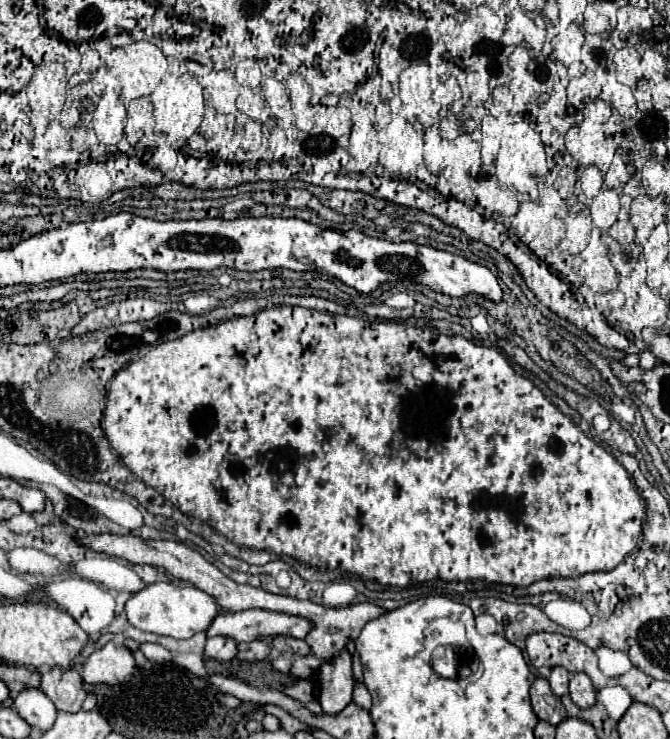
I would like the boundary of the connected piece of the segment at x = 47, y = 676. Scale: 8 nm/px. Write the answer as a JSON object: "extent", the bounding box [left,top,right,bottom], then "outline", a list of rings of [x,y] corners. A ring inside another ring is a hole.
{"extent":[40,666,86,712],"outline":[[[54,666],[46,670],[40,688],[56,704],[56,708],[64,712],[78,712],[86,698],[86,692],[82,688],[82,676],[74,666],[70,668]]]}

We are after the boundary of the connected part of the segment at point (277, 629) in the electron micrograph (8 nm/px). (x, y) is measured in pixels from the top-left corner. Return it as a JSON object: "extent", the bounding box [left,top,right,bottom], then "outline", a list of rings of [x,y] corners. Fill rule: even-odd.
{"extent":[208,608,314,642],"outline":[[[250,608],[244,612],[222,612],[214,618],[208,628],[208,636],[232,636],[238,642],[250,642],[262,638],[266,642],[272,640],[276,634],[286,634],[294,638],[306,638],[314,624],[302,616],[290,616],[282,612],[258,610]]]}

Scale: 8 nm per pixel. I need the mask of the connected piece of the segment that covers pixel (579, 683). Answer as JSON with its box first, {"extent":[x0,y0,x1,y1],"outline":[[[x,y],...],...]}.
{"extent":[570,672,596,708],"outline":[[[584,672],[570,676],[570,698],[580,708],[590,708],[596,702],[596,688]]]}

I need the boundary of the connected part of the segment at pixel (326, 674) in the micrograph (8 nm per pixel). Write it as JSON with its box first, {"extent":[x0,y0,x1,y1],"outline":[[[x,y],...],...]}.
{"extent":[316,648,354,716],"outline":[[[344,648],[330,662],[324,662],[316,672],[316,682],[320,694],[318,702],[322,706],[322,714],[336,716],[352,702],[354,674],[352,674],[352,656]]]}

